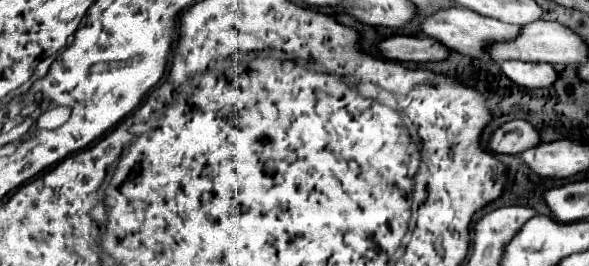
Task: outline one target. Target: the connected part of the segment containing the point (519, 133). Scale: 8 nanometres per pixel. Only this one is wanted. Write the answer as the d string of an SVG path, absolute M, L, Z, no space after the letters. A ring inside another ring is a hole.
M510 120L492 132L488 140L488 150L496 154L518 154L538 142L538 130L534 130L532 124L524 120Z

